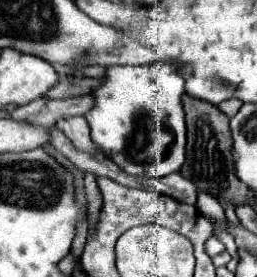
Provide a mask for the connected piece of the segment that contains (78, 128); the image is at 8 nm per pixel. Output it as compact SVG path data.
M71 116L71 118L63 118L55 124L79 150L85 150L85 152L91 152L91 154L99 154L101 150L95 148L95 144L91 142L89 138L89 126L87 126L87 120L83 116Z

